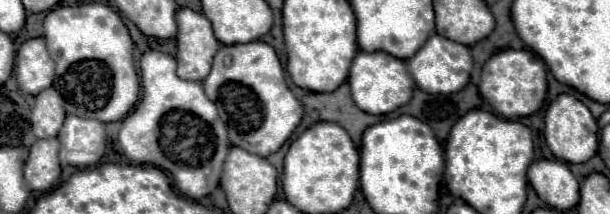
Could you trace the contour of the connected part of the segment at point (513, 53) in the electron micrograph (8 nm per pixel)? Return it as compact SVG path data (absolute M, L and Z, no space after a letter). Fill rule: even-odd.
M501 50L493 54L481 70L479 94L491 104L495 114L503 118L521 118L535 114L547 94L545 62L531 50Z

